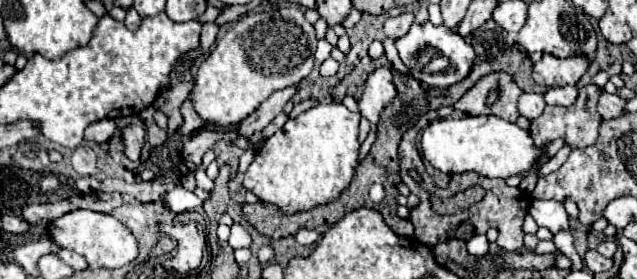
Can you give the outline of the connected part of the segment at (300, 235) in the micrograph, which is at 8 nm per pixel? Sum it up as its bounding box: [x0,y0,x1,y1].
[295,230,319,246]

